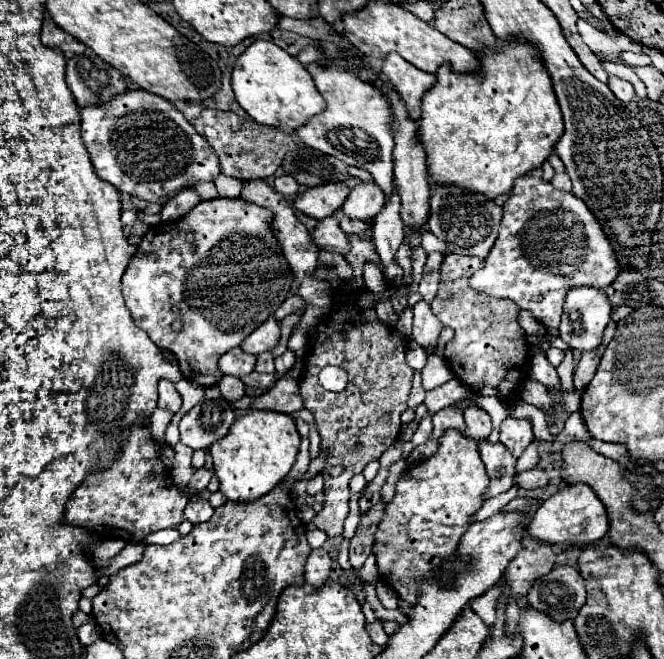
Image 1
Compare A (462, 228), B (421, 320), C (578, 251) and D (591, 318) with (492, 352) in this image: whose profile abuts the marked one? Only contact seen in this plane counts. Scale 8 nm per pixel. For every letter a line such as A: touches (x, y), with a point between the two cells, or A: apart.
A: touches (465, 255)
B: touches (435, 315)
C: touches (487, 294)
D: apart

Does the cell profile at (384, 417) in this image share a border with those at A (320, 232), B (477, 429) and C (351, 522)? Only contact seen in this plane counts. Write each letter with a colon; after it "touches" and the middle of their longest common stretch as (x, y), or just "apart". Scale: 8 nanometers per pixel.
A: touches (348, 242)
B: apart
C: touches (346, 515)

